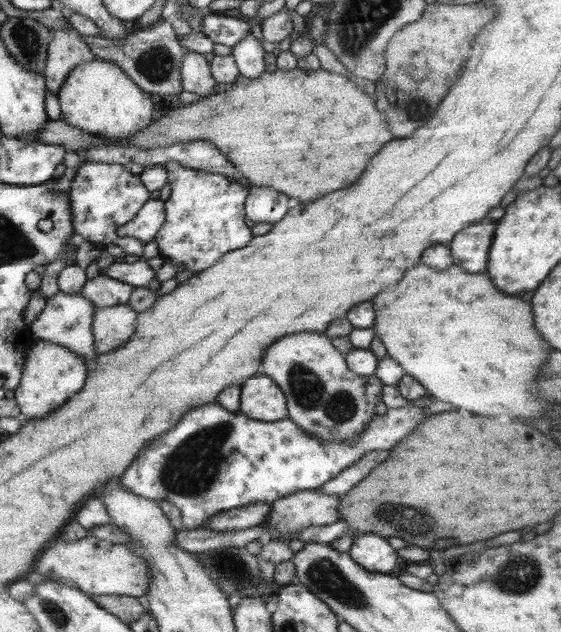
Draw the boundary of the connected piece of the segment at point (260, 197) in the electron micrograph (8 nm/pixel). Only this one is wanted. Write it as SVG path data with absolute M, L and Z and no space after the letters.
M254 185L245 202L245 216L255 223L275 223L288 214L291 206L286 194Z

